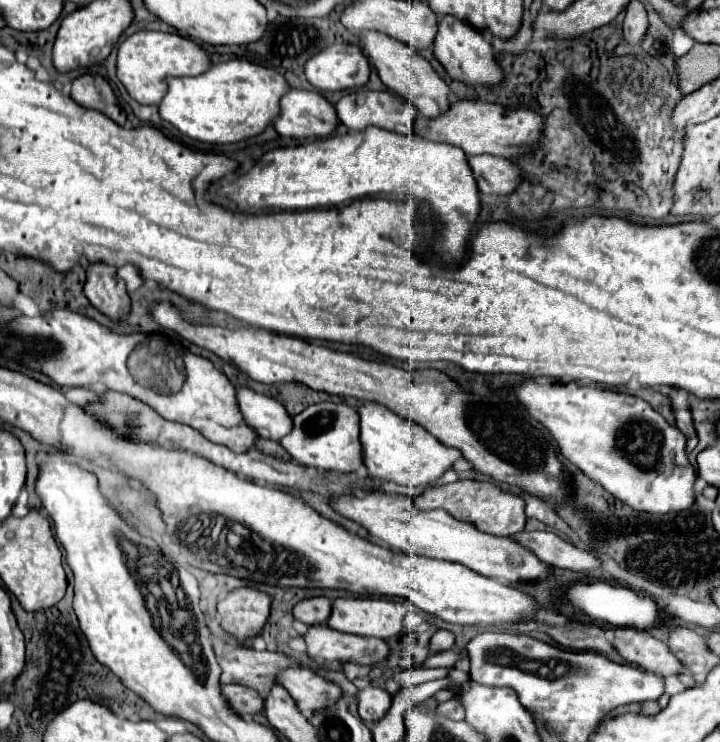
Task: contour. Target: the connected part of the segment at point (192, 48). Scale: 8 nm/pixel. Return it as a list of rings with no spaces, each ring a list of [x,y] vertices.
[[[142,30],[124,38],[118,46],[116,76],[124,84],[126,92],[140,104],[158,104],[166,92],[168,76],[198,76],[210,68],[210,58],[192,40],[178,34]]]

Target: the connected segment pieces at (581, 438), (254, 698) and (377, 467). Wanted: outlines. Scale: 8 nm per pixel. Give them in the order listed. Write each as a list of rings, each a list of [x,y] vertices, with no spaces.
[[[534,380],[522,382],[516,388],[516,396],[528,408],[530,416],[550,430],[564,458],[568,458],[586,476],[600,482],[612,496],[620,498],[634,510],[648,514],[668,514],[690,510],[696,504],[696,470],[686,456],[686,438],[678,428],[670,426],[658,412],[654,412],[648,402],[630,394],[600,390],[594,386],[578,386],[574,382],[540,384]]]
[[[222,684],[220,688],[222,688],[222,694],[224,694],[228,706],[236,714],[246,718],[246,716],[262,712],[264,698],[256,690],[246,688],[246,686],[238,686],[238,684]]]
[[[360,402],[356,410],[360,414],[362,460],[368,468],[368,474],[376,480],[388,480],[416,488],[438,480],[462,456],[460,450],[444,446],[438,438],[432,438],[432,434],[428,434],[424,426],[408,422],[408,418],[400,418],[400,414],[388,410],[386,406]]]

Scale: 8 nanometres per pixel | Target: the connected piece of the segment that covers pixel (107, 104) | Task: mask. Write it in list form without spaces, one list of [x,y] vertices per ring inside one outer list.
[[[84,74],[72,82],[72,100],[78,102],[84,108],[94,108],[98,112],[104,112],[110,120],[124,126],[126,114],[116,104],[116,96],[110,88],[110,84],[94,74]]]

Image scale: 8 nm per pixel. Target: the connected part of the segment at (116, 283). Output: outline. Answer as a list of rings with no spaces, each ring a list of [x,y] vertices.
[[[104,262],[88,264],[84,294],[92,302],[92,306],[96,306],[112,320],[118,320],[120,312],[130,308],[124,280],[118,278],[114,266],[108,266]]]

